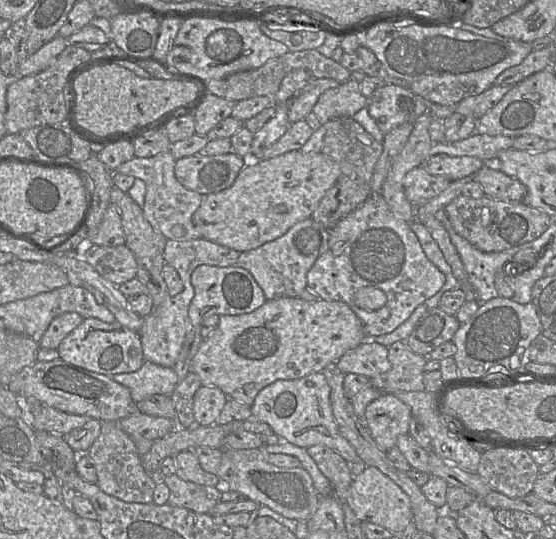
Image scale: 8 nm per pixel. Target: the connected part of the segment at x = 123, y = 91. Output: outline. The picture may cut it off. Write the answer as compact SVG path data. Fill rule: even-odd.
M130 62L96 66L81 74L75 81L76 107L75 117L78 125L99 138L108 138L116 134L143 128L166 117L172 111L190 105L197 97L197 87L192 82L178 81L168 77L157 78L154 74L164 74L154 63L136 65Z

